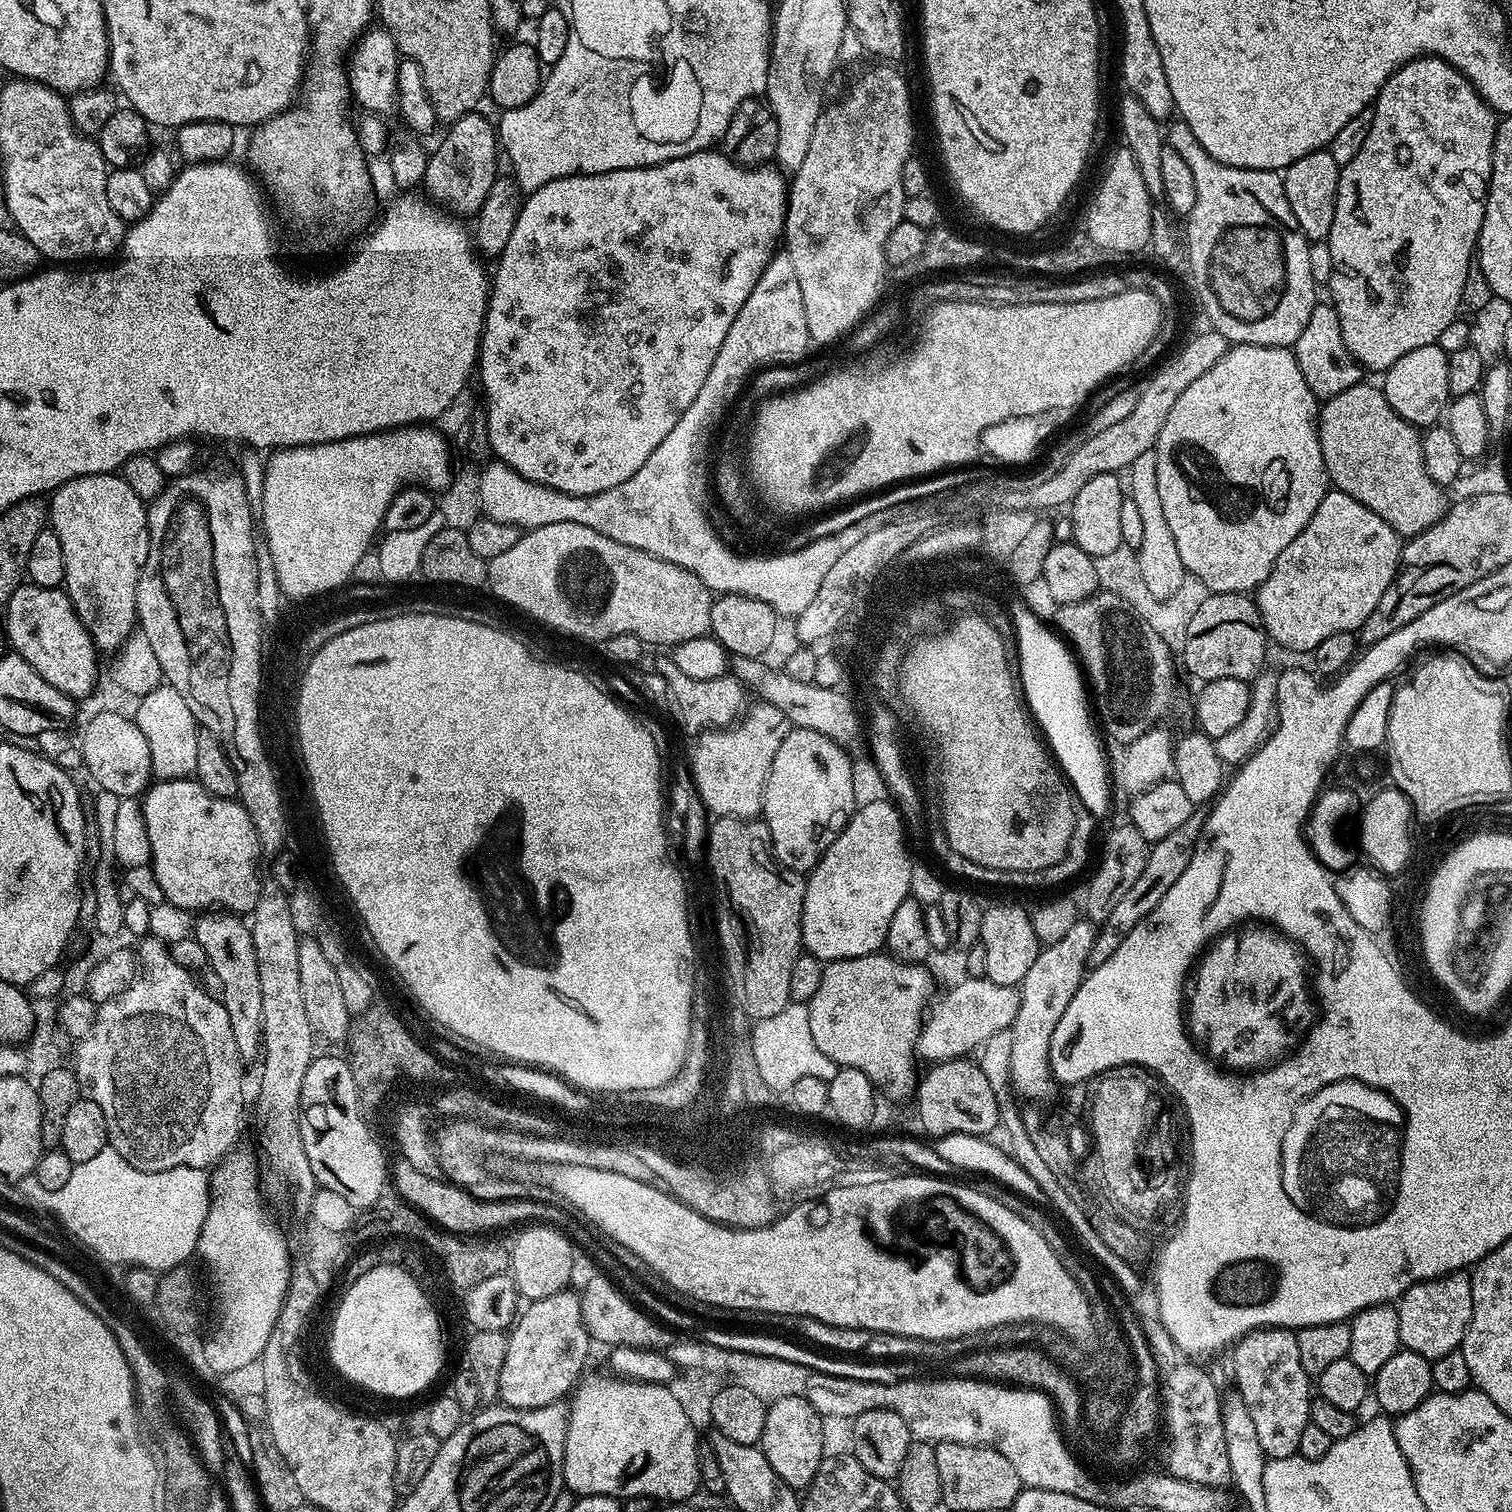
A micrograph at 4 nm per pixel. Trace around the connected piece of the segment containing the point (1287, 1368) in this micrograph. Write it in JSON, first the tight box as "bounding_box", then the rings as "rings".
{"bounding_box":[1230,1328,1314,1460],"rings":[[[1259,1328],[1247,1332],[1242,1339],[1236,1341],[1230,1355],[1232,1355],[1232,1372],[1236,1375],[1235,1391],[1239,1393],[1246,1410],[1249,1411],[1251,1421],[1254,1422],[1255,1433],[1258,1434],[1259,1445],[1265,1457],[1277,1460],[1297,1455],[1302,1430],[1306,1430],[1306,1426],[1310,1423],[1314,1388],[1310,1383],[1308,1372],[1302,1370],[1296,1332],[1291,1328]]]}

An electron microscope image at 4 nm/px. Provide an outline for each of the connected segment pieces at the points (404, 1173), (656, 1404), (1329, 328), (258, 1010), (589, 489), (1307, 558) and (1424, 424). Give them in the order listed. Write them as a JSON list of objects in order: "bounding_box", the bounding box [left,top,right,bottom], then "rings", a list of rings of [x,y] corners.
[{"bounding_box":[390,1158,564,1234],"rings":[[[401,1158],[395,1161],[390,1176],[394,1184],[396,1180],[397,1194],[408,1203],[405,1205],[411,1206],[415,1211],[423,1214],[433,1225],[434,1223],[441,1224],[448,1232],[494,1234],[490,1232],[500,1232],[503,1228],[516,1230],[521,1226],[531,1225],[533,1222],[548,1226],[556,1222],[552,1220],[560,1220],[564,1216],[562,1209],[555,1208],[555,1203],[542,1200],[480,1201],[468,1190],[455,1183],[445,1182],[437,1177],[427,1177],[421,1171],[414,1170],[408,1161]]]},{"bounding_box":[564,1374,700,1502],"rings":[[[611,1374],[581,1379],[571,1393],[564,1447],[564,1487],[576,1496],[651,1496],[653,1501],[688,1502],[700,1488],[698,1429],[686,1418],[681,1404],[663,1384],[643,1384]]]},{"bounding_box":[1294,303,1361,402],"rings":[[[1317,303],[1309,320],[1306,321],[1302,334],[1298,334],[1294,351],[1298,370],[1302,370],[1302,378],[1306,378],[1306,386],[1310,386],[1317,401],[1323,402],[1334,398],[1334,394],[1342,394],[1342,390],[1361,383],[1361,366],[1352,357],[1350,350],[1346,350],[1346,342],[1342,342],[1342,326],[1331,303]]]},{"bounding_box":[194,910,262,1062],"rings":[[[208,910],[197,915],[194,920],[194,941],[204,951],[220,988],[224,991],[222,1002],[226,1006],[226,1014],[230,1014],[230,1030],[234,1030],[234,1042],[238,1045],[241,1061],[249,1062],[261,1055],[262,1052],[262,982],[258,978],[258,962],[252,941],[252,929],[244,924],[239,915],[223,910]]]},{"bounding_box":[478,150,788,496],"rings":[[[709,150],[649,168],[627,168],[593,176],[563,176],[527,193],[520,205],[518,222],[514,222],[514,230],[510,230],[510,242],[506,242],[506,250],[502,250],[495,261],[496,276],[494,272],[490,280],[488,316],[480,336],[478,380],[480,376],[484,387],[482,400],[488,409],[491,455],[530,482],[575,496],[602,494],[614,486],[622,486],[626,478],[634,478],[646,458],[662,446],[662,438],[678,426],[678,418],[686,414],[686,406],[698,398],[698,390],[702,382],[706,382],[710,366],[714,366],[718,349],[730,326],[734,326],[734,318],[738,318],[738,310],[746,306],[750,290],[754,290],[758,278],[762,278],[762,270],[772,261],[788,213],[788,190],[785,173],[779,167],[745,168],[743,164],[734,163],[723,151]]]},{"bounding_box":[1255,491,1402,654],"rings":[[[1328,491],[1318,502],[1314,518],[1278,554],[1266,582],[1255,589],[1267,639],[1292,652],[1310,654],[1334,634],[1355,633],[1374,614],[1374,606],[1400,571],[1401,547],[1402,537],[1374,510],[1350,494]]]},{"bounding_box":[1382,343,1450,430],"rings":[[[1439,343],[1430,346],[1418,346],[1418,350],[1410,350],[1410,354],[1402,354],[1394,366],[1390,366],[1382,376],[1382,387],[1386,402],[1406,422],[1423,430],[1439,421],[1445,415],[1450,403],[1450,381],[1448,371],[1448,355],[1440,349]]]}]

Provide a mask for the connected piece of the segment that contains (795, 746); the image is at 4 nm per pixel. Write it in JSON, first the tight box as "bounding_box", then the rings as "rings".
{"bounding_box":[762,728,858,872],"rings":[[[792,728],[774,754],[774,766],[766,778],[762,819],[768,826],[772,853],[791,872],[811,872],[858,807],[852,760],[844,752],[818,730]]]}

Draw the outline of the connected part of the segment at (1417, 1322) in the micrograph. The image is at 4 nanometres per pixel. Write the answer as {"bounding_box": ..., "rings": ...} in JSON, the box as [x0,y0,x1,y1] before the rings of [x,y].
{"bounding_box":[1395,1270,1472,1360],"rings":[[[1461,1270],[1418,1282],[1404,1291],[1395,1309],[1401,1345],[1414,1354],[1422,1354],[1422,1358],[1438,1360],[1463,1345],[1472,1317],[1472,1277]]]}

